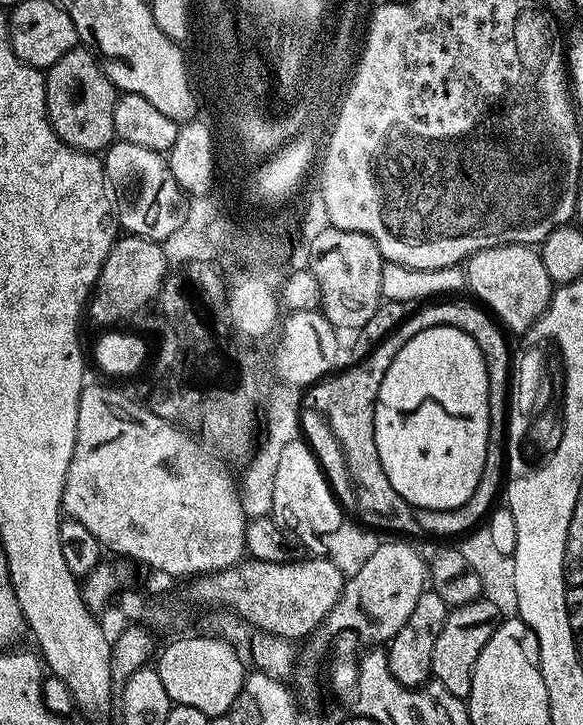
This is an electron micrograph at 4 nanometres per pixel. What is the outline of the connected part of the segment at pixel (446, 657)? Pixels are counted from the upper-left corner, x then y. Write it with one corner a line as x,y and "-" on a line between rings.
481,598
452,608
434,642
431,679
446,690
450,690
450,694
454,694
462,701
467,701
470,694
470,686
474,678
474,662
478,662
478,654
482,654
482,646
490,642
490,634
494,634
502,616
502,613
496,609
495,602
488,599

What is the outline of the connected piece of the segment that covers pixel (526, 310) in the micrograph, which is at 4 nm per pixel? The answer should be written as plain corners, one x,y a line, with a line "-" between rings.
503,244
478,250
468,257
462,269
466,277
467,291
472,291
471,295
509,333
526,333
547,310
548,303
552,300
554,285
546,274
546,266
542,266
539,251
527,244

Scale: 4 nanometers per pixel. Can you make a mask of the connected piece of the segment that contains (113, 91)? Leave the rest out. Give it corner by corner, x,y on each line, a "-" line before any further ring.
83,46
72,48
47,69
44,78
48,121
62,142
82,152
100,154
116,140
114,106
118,90
101,68
99,59

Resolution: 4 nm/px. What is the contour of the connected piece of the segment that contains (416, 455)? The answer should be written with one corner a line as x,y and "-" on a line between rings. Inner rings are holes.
443,324
436,327
436,332
424,332
417,340
412,340
409,348
404,348
404,353
397,357
396,364
390,365
388,380
382,381
380,392
380,412
378,413
378,443
382,457
382,467
388,468
390,483
396,484
399,492
404,492
407,500
416,500
418,506
426,509
427,512
435,512
438,505
451,506
456,502
462,506
474,490
478,490
478,482
482,478
482,470
486,466
486,446
490,434
490,406
488,405
488,379
486,378
486,365
482,358
482,350
478,350
478,342
470,338
457,328
451,328

